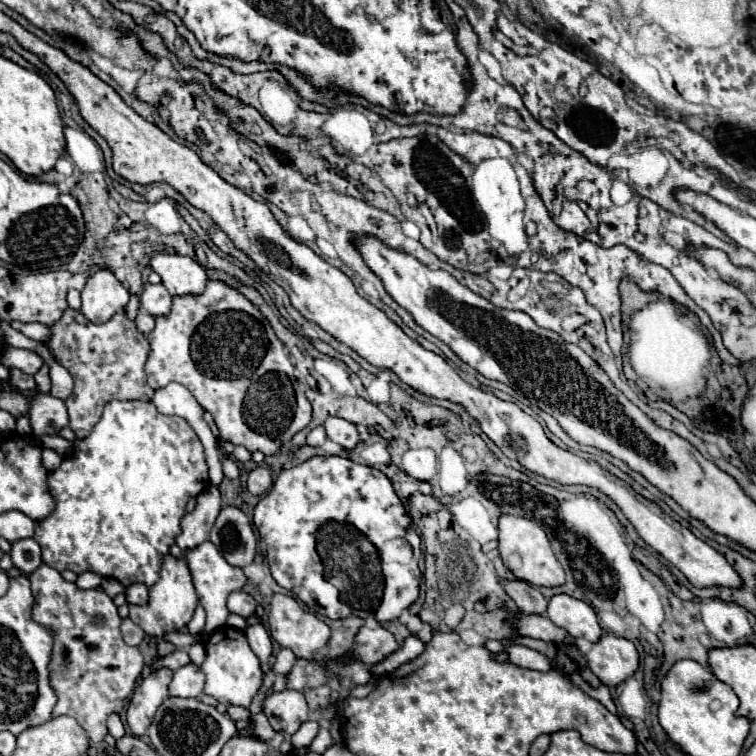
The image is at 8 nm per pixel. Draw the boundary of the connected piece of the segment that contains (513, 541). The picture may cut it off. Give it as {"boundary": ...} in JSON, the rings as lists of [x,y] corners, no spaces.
{"boundary":[[[502,515],[498,523],[500,535],[498,535],[498,549],[502,555],[504,565],[522,581],[528,581],[532,585],[544,585],[544,587],[558,587],[564,583],[564,569],[560,561],[556,559],[550,539],[544,533],[542,527],[538,527],[534,521],[516,517],[516,515]]]}

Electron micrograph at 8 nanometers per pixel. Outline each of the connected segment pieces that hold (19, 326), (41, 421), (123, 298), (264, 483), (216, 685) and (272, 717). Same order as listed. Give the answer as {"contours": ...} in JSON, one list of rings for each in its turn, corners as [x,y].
{"contours":[[[[13,321],[11,326],[24,333],[27,337],[42,343],[46,343],[46,341],[48,341],[48,337],[50,337],[49,328],[40,323],[21,323],[19,321]]],[[[14,391],[27,397],[34,397],[30,407],[30,425],[34,435],[58,435],[68,425],[68,411],[62,399],[32,391]]],[[[100,269],[88,277],[82,289],[82,313],[92,323],[106,323],[114,313],[128,305],[128,289],[114,277],[112,271]]],[[[256,467],[250,471],[248,475],[248,491],[252,495],[264,495],[270,487],[274,485],[274,479],[272,479],[272,471],[268,467]]],[[[224,625],[208,635],[204,647],[206,647],[206,659],[202,663],[202,671],[206,675],[204,693],[212,695],[224,705],[240,705],[244,709],[250,709],[252,699],[262,687],[264,671],[260,667],[256,653],[248,645],[244,631]]],[[[278,691],[264,699],[264,715],[274,731],[294,735],[298,727],[310,717],[308,703],[300,691]]]]}

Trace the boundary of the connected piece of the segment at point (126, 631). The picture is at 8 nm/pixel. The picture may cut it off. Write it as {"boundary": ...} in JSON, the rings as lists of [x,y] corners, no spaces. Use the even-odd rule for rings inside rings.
{"boundary":[[[124,619],[122,621],[122,637],[128,645],[140,645],[144,639],[144,631],[136,623],[132,623],[130,619]]]}

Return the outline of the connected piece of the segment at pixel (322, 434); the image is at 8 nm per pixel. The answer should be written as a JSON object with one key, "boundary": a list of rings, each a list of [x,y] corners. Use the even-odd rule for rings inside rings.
{"boundary":[[[322,425],[316,427],[316,429],[312,429],[312,431],[308,433],[308,437],[306,437],[306,443],[312,445],[312,447],[320,447],[324,441],[326,441],[326,431],[322,429]]]}

